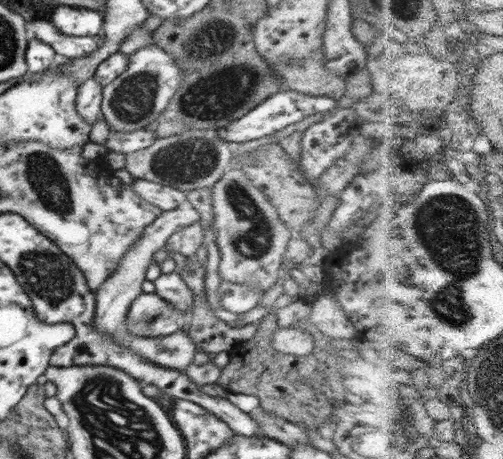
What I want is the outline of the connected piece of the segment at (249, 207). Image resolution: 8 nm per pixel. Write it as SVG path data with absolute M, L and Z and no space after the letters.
M239 166L236 168L237 169L228 169L223 177L217 180L211 187L213 196L212 208L215 218L214 227L216 228L216 243L217 247L220 249L220 263L218 267L219 277L223 276L230 282L245 285L248 288L253 288L253 291L255 291L255 288L257 288L259 291L267 291L272 285L279 281L279 272L282 265L283 254L285 253L286 247L288 246L293 234L290 232L286 224L281 220L279 212L277 212L275 206L272 204L273 201L267 197L267 194L265 194L263 190L257 188L257 186L251 182L249 176L245 174L245 171L243 171Z

